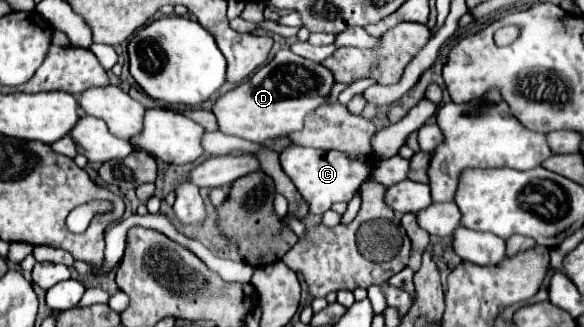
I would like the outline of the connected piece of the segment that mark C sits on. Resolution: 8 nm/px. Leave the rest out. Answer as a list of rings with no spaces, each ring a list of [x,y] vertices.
[[[291,145],[289,149],[285,149],[279,155],[279,161],[285,175],[293,181],[297,191],[311,205],[313,215],[323,215],[337,201],[347,203],[355,195],[363,179],[369,177],[371,171],[367,159],[351,159],[351,155],[343,155],[341,151],[321,151],[313,147],[301,147],[301,145]]]

